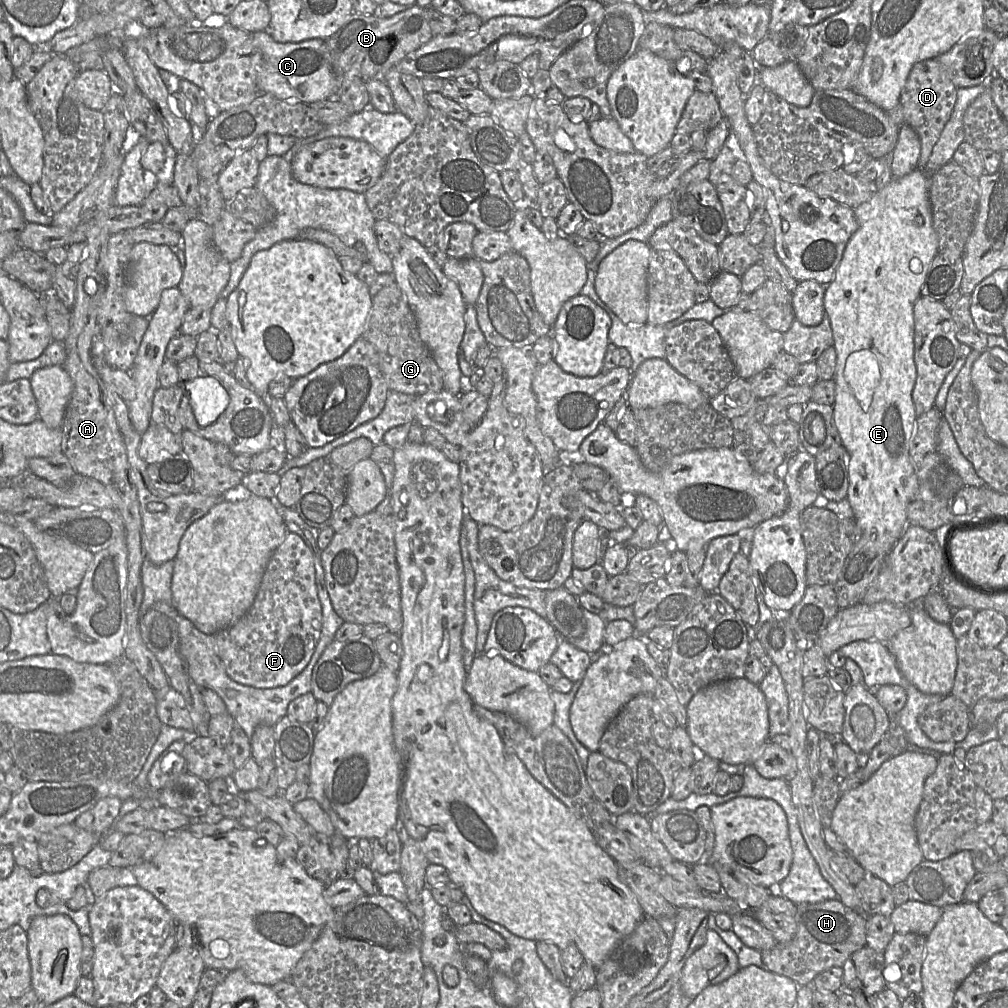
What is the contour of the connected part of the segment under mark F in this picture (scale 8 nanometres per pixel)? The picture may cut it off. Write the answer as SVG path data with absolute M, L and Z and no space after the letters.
M287 531L284 541L274 551L273 555L271 556L266 566L265 572L262 577L262 581L260 583L260 587L258 589L252 607L235 624L215 634L215 644L217 648L217 654L221 659L229 677L240 684L252 686L255 688L275 688L275 687L285 686L293 678L295 678L298 674L300 674L308 665L321 635L322 617L323 617L322 606L318 597L316 580L315 580L313 553L301 536L299 536L294 532Z

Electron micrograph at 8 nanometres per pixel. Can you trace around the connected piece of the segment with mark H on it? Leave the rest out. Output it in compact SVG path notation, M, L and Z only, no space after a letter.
M838 898L796 905L797 933L794 938L761 951L763 963L770 971L787 976L800 985L808 985L819 973L833 966L843 967L854 952L867 945L867 917L845 906Z

